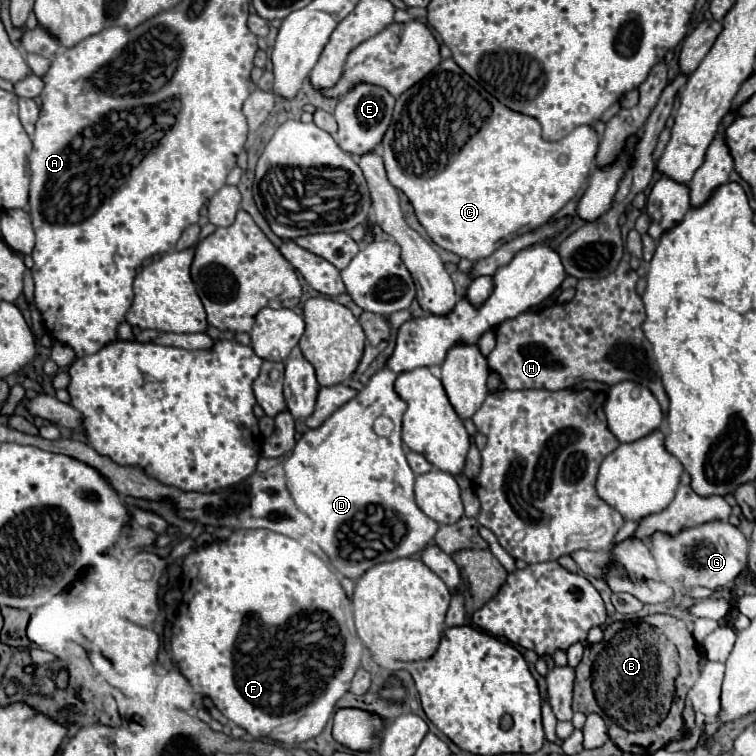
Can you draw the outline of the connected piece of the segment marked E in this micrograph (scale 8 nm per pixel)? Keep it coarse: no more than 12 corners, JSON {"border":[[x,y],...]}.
{"border":[[354,85],[334,111],[338,145],[354,155],[382,141],[394,97]]}

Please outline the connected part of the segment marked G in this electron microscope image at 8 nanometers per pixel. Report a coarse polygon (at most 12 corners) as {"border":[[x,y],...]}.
{"border":[[724,521],[656,533],[662,577],[688,589],[730,585],[748,541]]}

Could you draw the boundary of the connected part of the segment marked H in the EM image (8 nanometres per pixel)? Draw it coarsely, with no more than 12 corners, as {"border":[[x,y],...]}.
{"border":[[638,275],[496,329],[498,389],[636,381],[668,397]]}

